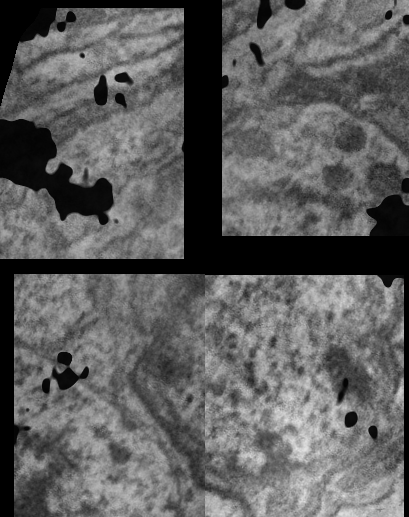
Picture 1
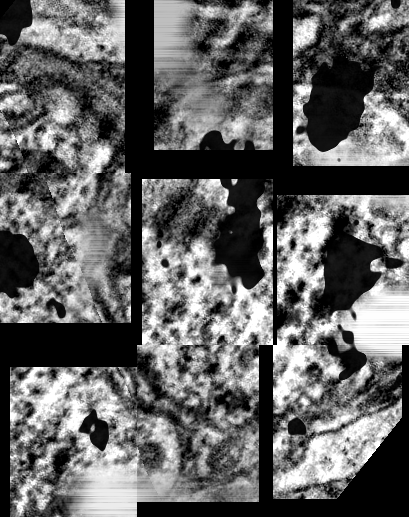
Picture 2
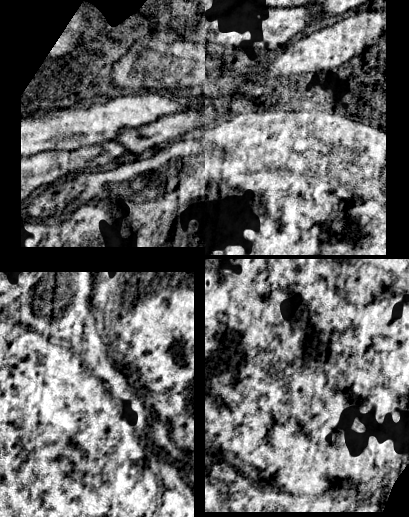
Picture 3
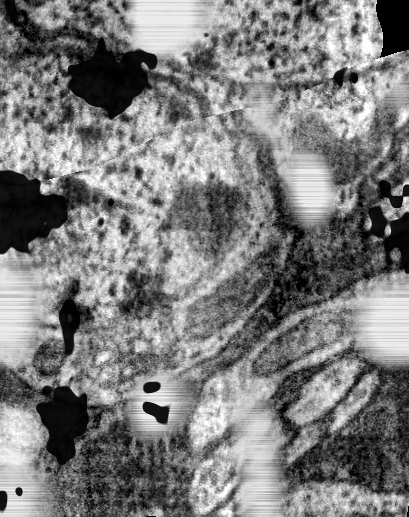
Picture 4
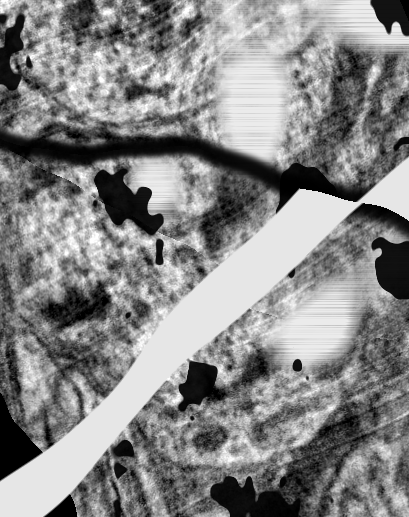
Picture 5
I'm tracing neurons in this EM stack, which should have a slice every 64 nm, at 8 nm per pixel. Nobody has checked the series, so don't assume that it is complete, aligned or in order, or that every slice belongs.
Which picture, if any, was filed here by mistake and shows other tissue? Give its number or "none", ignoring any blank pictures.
none

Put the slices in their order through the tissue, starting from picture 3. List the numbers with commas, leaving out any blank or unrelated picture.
3, 4, 2, 5, 1

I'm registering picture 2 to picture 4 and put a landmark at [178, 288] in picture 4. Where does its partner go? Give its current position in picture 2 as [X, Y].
[261, 138]

